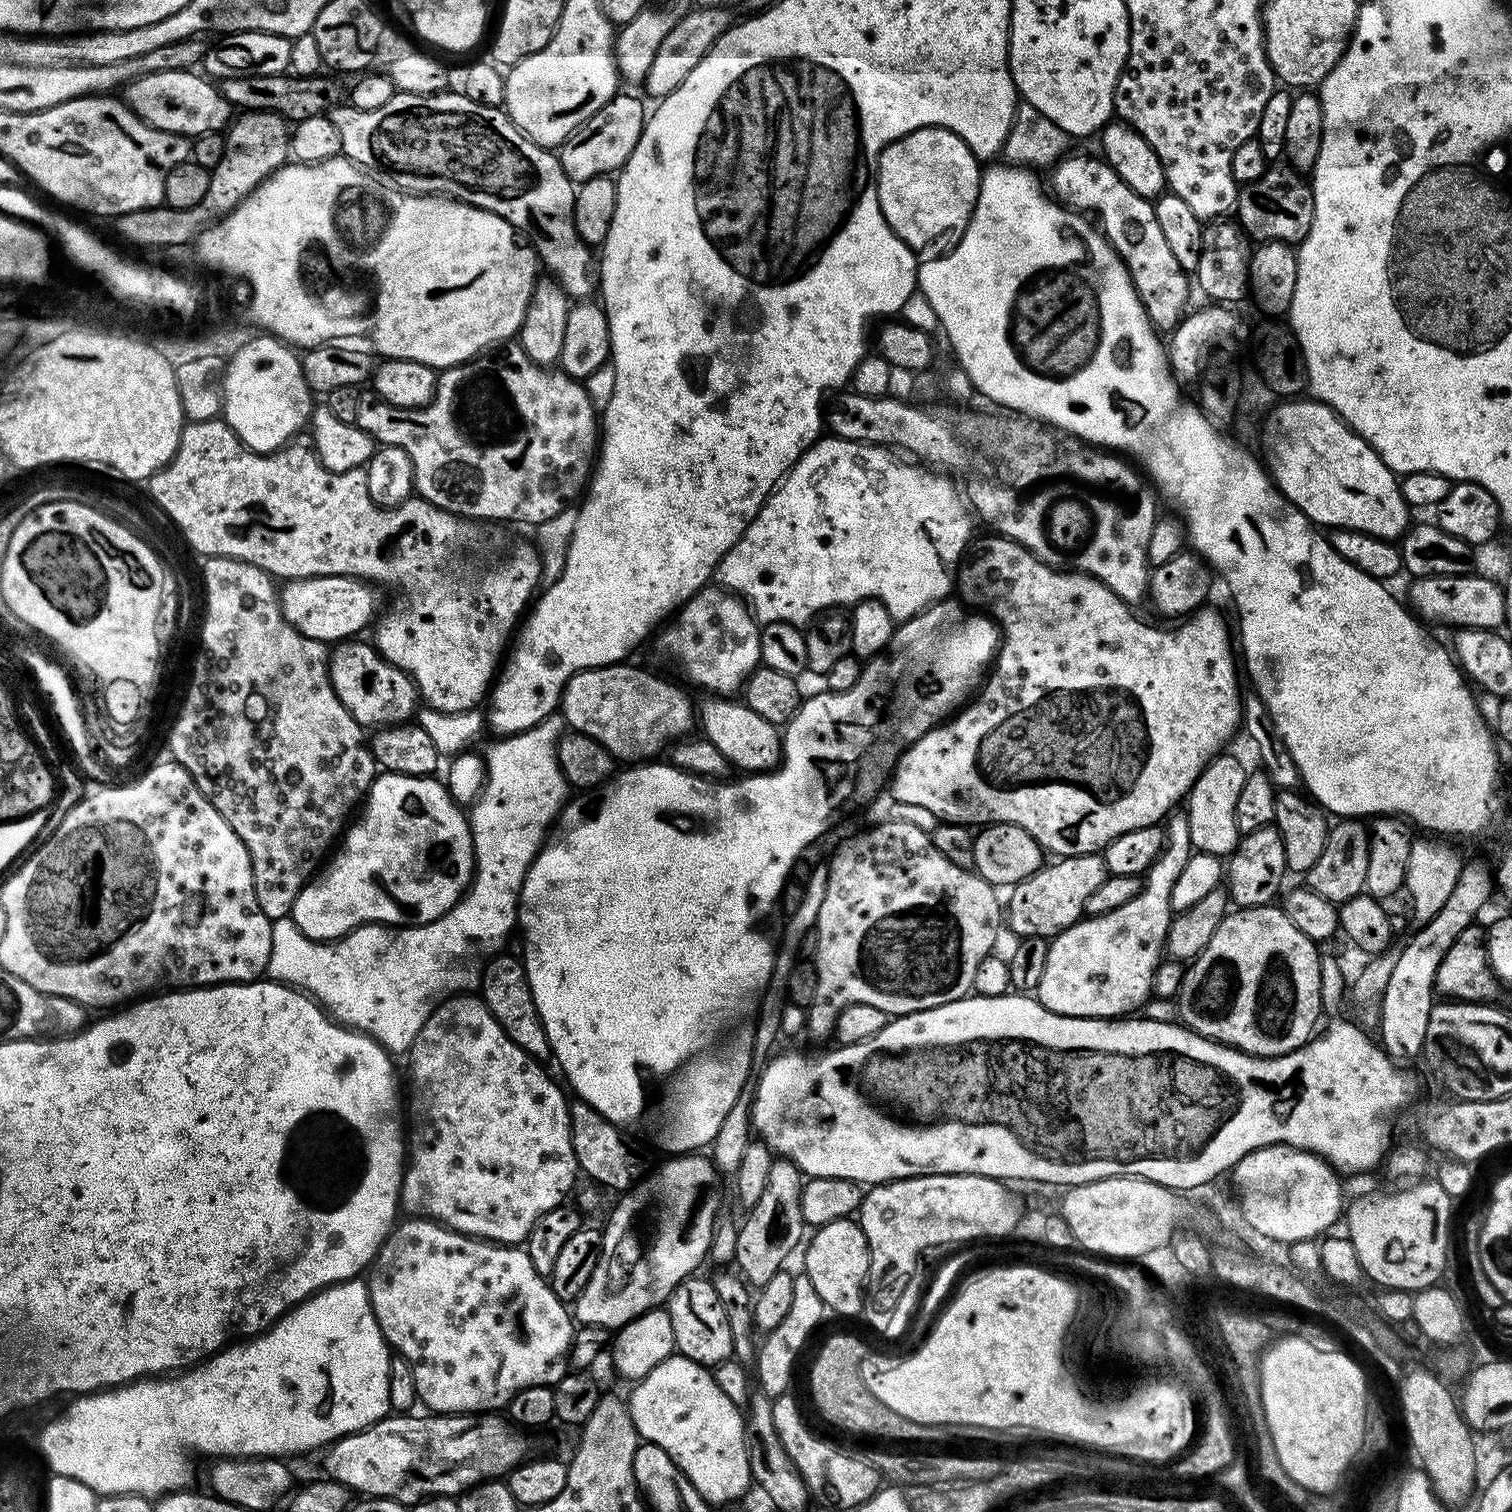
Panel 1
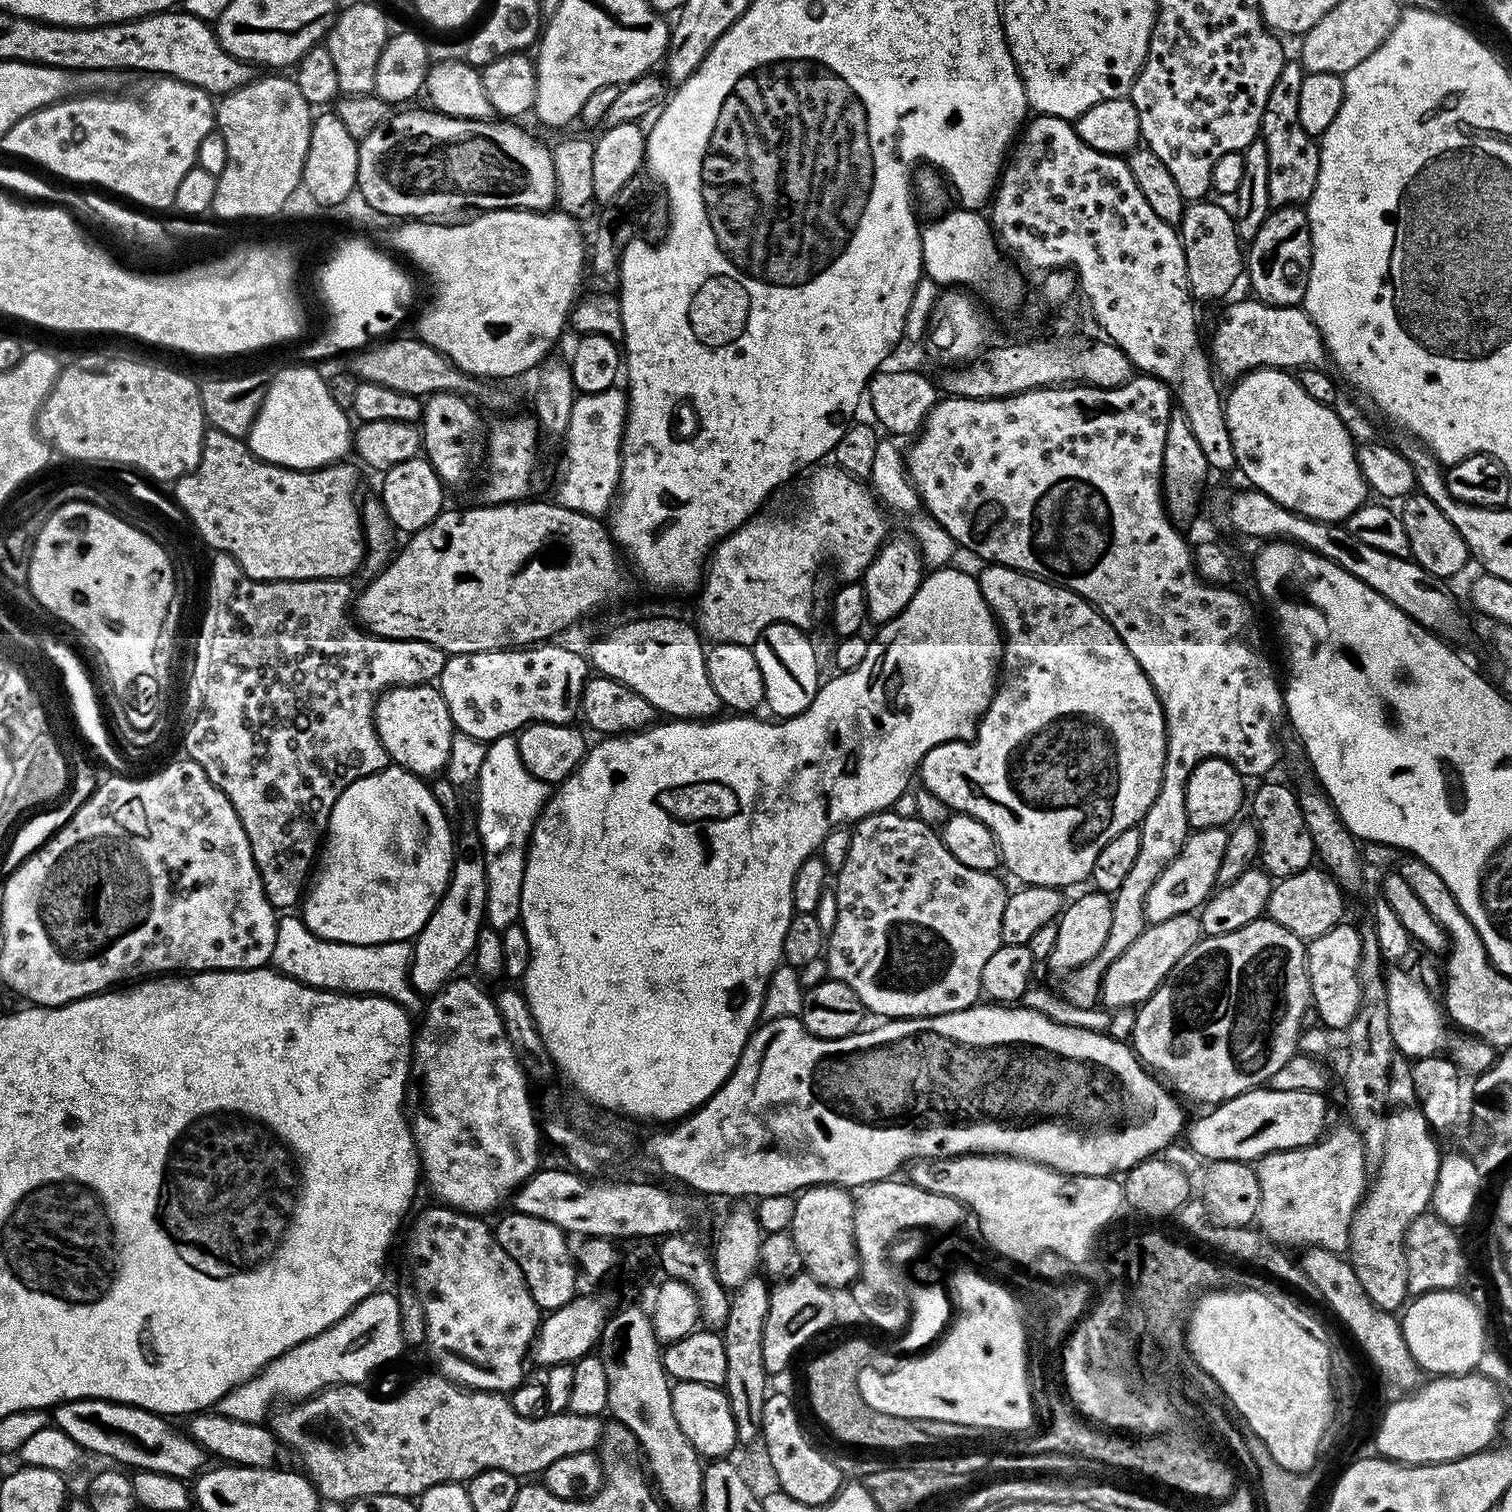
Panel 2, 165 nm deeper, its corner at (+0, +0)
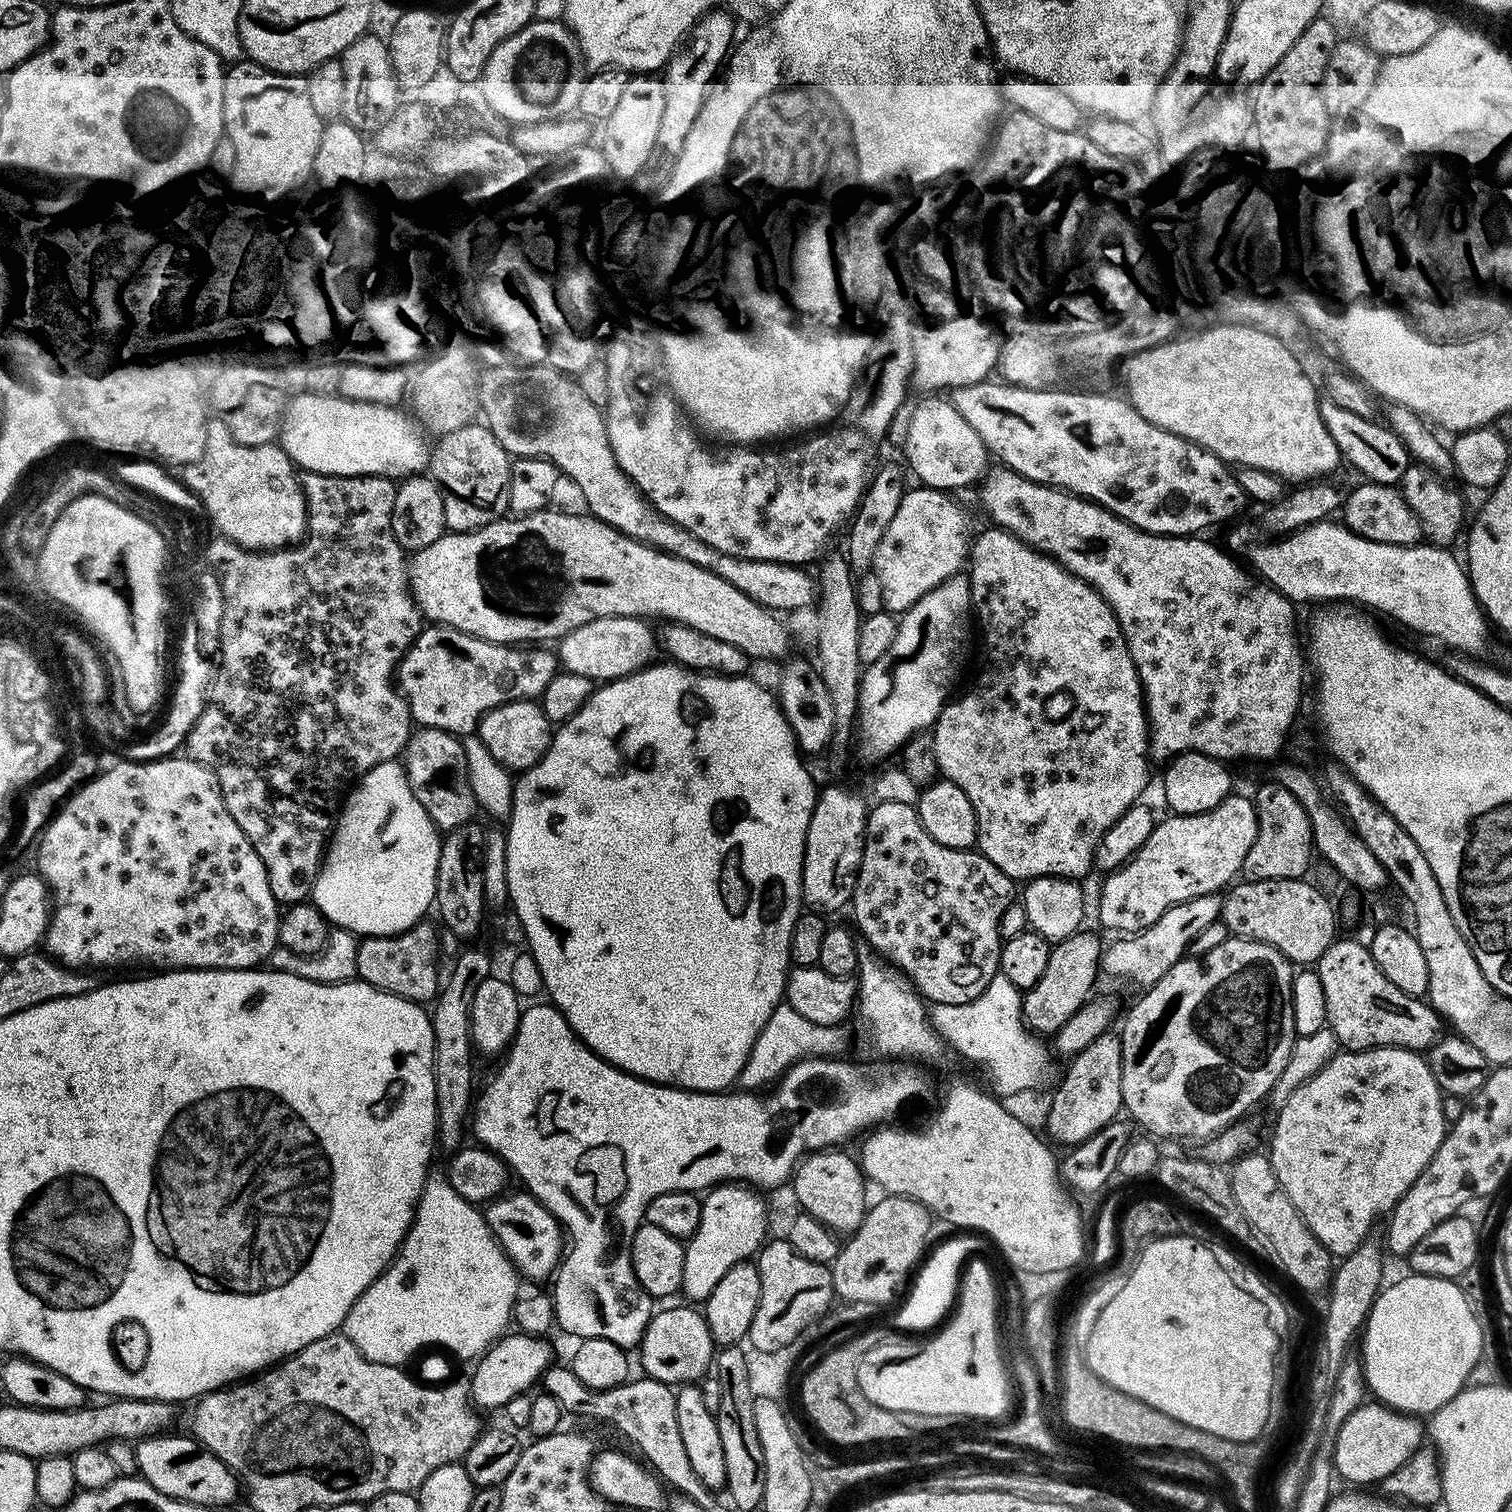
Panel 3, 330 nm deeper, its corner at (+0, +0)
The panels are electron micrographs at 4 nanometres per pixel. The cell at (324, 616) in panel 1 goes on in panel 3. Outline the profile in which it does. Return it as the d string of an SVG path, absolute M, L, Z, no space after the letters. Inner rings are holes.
M552 511L513 515L512 520L493 518L476 532L445 531L438 542L415 553L408 566L408 587L423 619L495 644L536 646L548 642L544 640L559 642L576 627L598 618L661 616L661 621L688 626L710 634L710 638L722 638L722 642L738 646L750 658L776 660L789 655L788 632L775 620L777 617L757 600L742 594L742 590L730 586L726 578L631 540L591 514L575 516L572 512Z

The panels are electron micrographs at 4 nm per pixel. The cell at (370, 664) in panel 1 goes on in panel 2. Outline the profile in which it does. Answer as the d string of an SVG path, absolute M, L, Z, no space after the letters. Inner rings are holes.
M425 682L414 687L389 688L376 701L373 712L376 722L376 733L386 750L389 761L395 767L404 768L408 772L421 778L429 778L435 772L443 773L450 758L451 740L454 733L454 725L450 718L449 707L442 698L439 687Z

